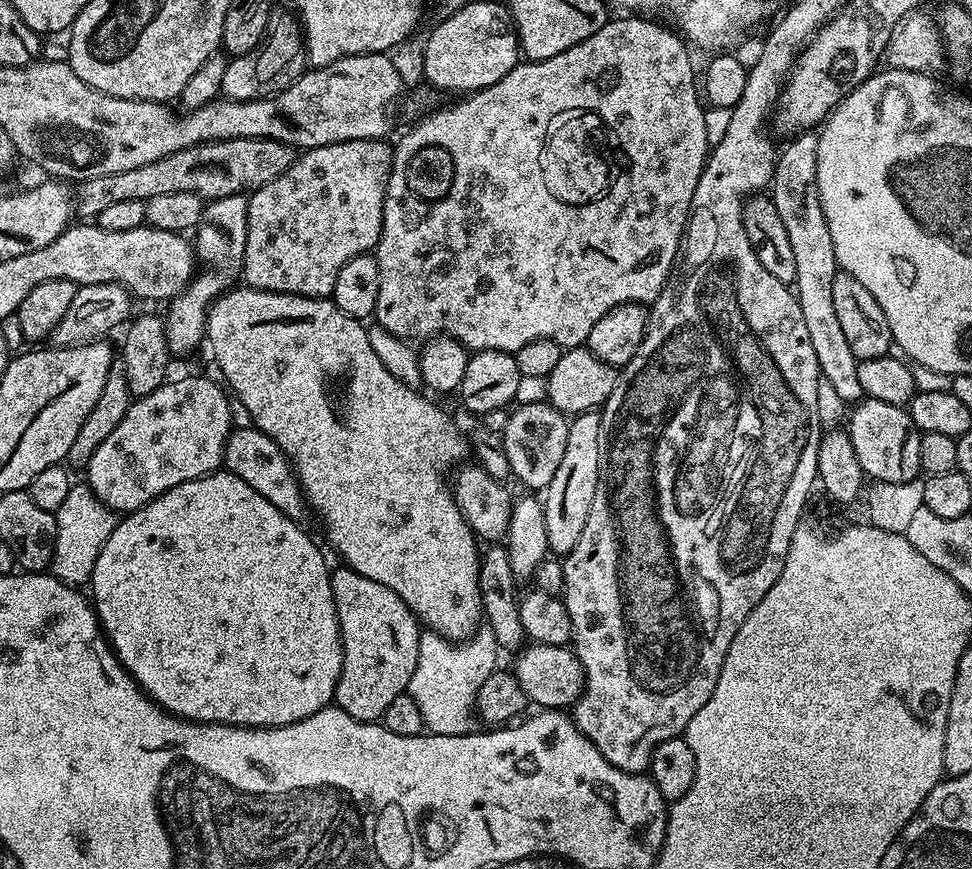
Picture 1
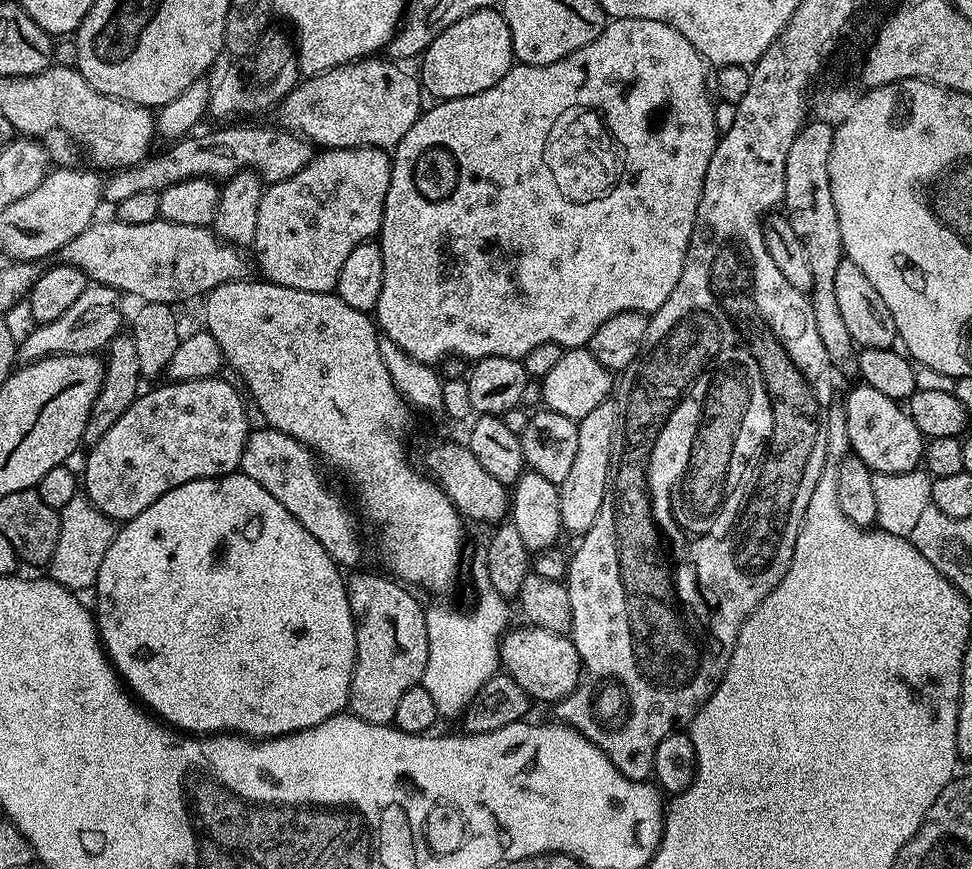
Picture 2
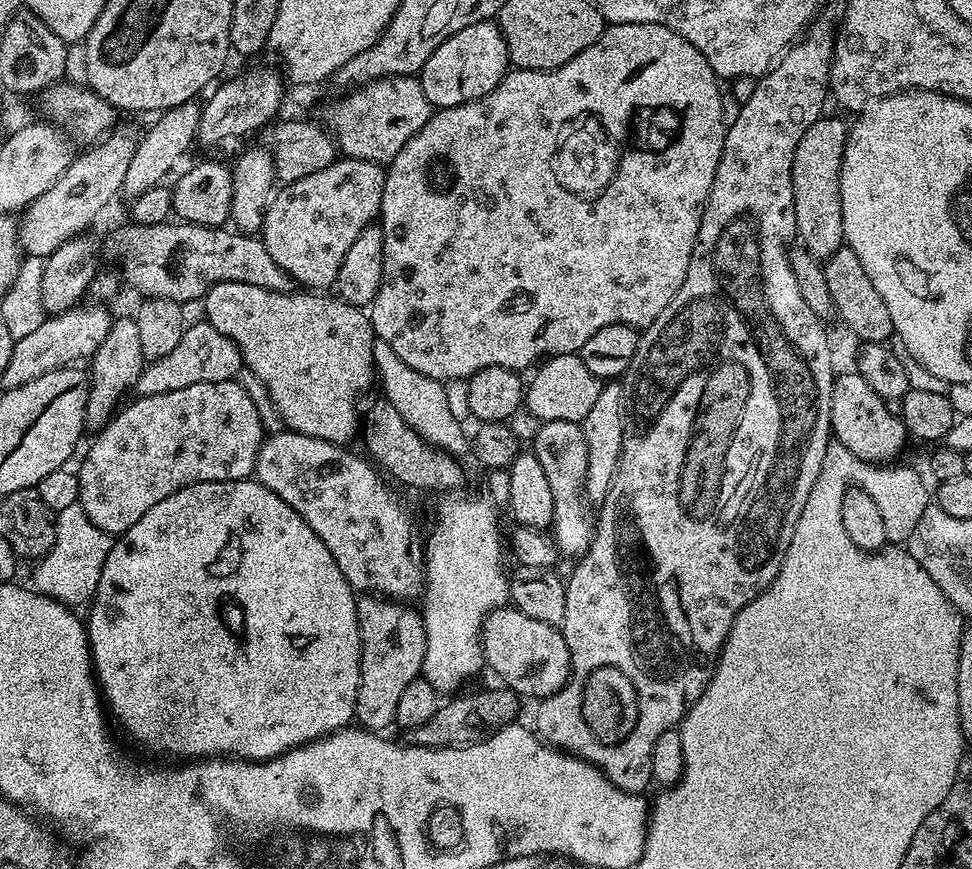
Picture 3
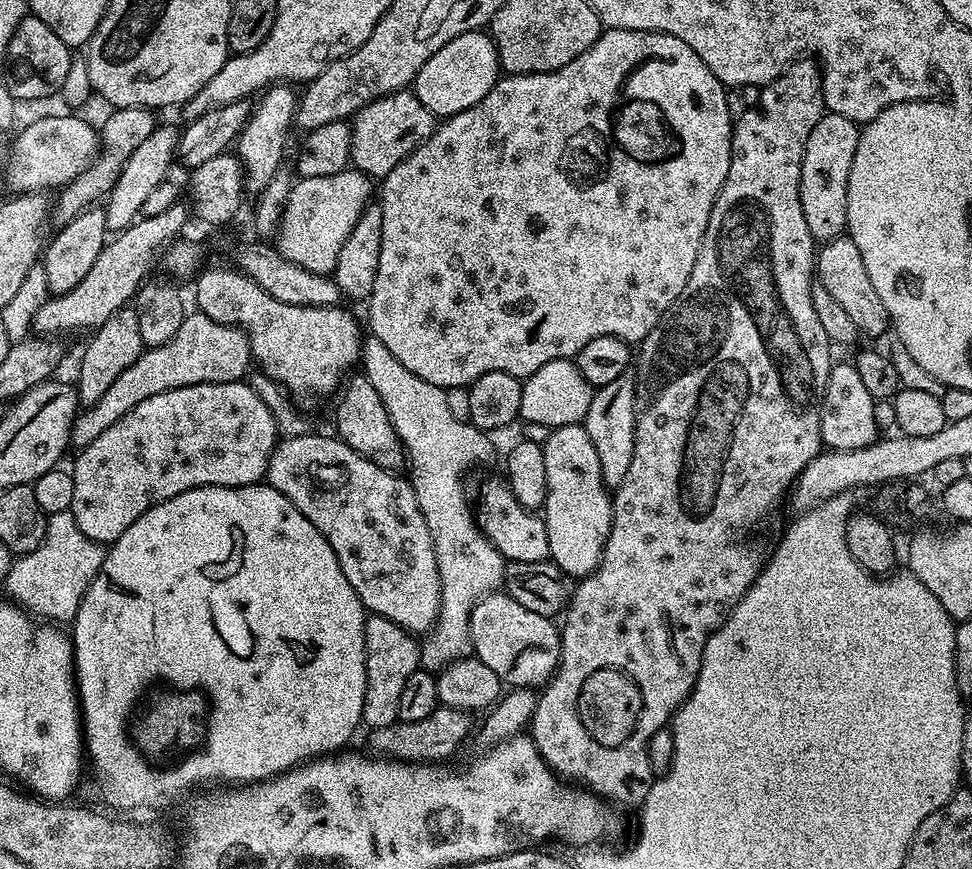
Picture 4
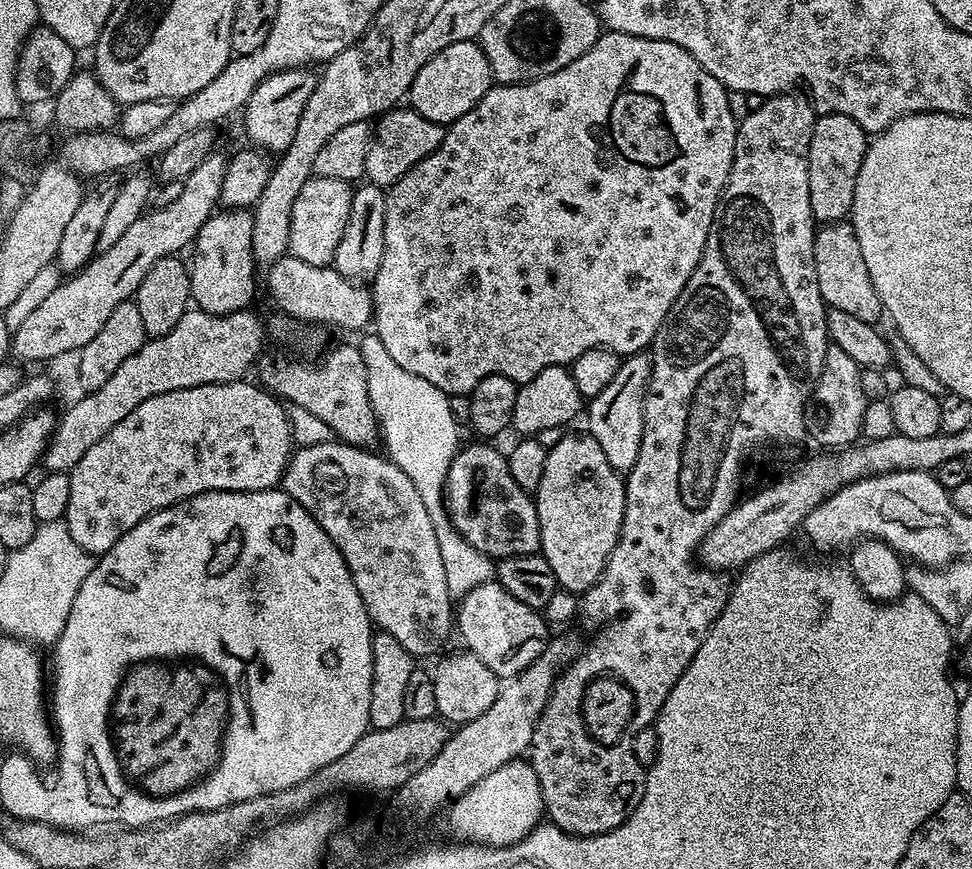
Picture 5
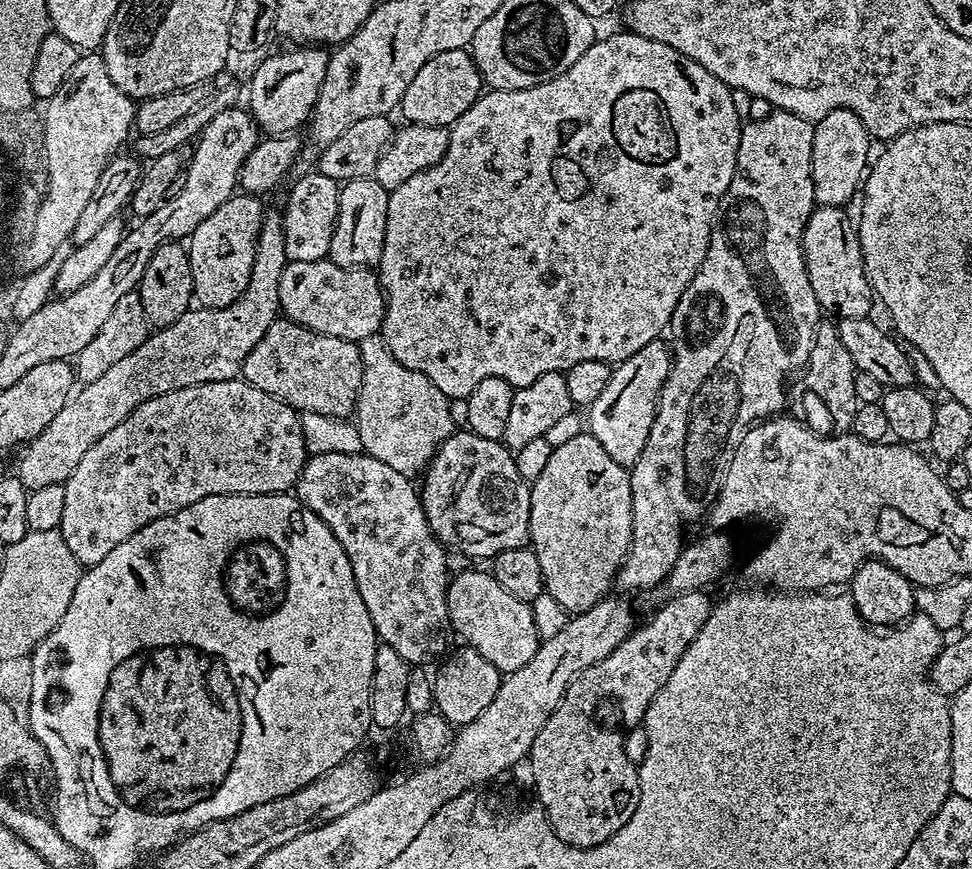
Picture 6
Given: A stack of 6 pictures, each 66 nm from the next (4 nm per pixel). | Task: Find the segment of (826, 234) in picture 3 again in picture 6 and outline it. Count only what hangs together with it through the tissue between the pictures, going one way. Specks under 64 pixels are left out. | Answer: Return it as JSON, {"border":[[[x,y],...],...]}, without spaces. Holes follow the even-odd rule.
{"border":[[[845,108],[830,110],[822,119],[815,121],[812,130],[812,181],[814,198],[817,205],[826,208],[844,208],[852,195],[859,193],[866,169],[870,164],[868,151],[874,147],[874,141],[868,135],[866,126],[854,114]]]}

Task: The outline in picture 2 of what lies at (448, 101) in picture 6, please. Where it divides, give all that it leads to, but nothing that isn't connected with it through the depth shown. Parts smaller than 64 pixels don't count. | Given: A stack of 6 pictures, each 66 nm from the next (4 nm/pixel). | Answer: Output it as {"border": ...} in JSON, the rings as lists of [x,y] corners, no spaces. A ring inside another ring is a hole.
{"border":[[[483,8],[458,18],[446,30],[442,30],[430,42],[430,46],[419,57],[420,87],[437,101],[453,100],[482,90],[490,90],[511,70],[514,63],[510,30],[504,21],[503,11],[496,8]]]}

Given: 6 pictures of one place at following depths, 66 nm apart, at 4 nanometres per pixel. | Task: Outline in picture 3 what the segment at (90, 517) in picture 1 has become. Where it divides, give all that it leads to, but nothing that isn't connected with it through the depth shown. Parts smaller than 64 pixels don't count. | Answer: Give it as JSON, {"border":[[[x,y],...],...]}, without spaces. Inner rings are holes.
{"border":[[[79,502],[55,513],[54,523],[54,542],[49,546],[48,553],[39,557],[37,564],[40,565],[37,566],[31,583],[35,591],[41,592],[51,600],[57,600],[59,604],[87,605],[96,594],[102,566],[114,543],[113,537],[90,522],[86,510]]]}

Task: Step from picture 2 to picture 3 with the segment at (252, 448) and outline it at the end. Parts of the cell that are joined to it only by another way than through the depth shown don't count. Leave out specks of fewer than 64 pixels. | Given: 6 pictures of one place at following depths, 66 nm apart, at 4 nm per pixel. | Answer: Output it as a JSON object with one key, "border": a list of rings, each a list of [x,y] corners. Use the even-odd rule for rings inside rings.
{"border":[[[279,430],[267,437],[256,455],[254,478],[266,490],[278,494],[286,506],[290,506],[304,519],[306,526],[322,538],[326,550],[338,562],[338,570],[357,593],[375,594],[397,602],[412,602],[424,590],[425,545],[416,537],[416,524],[404,504],[384,485],[385,477],[363,455],[347,452],[347,447],[331,444],[313,436]]]}

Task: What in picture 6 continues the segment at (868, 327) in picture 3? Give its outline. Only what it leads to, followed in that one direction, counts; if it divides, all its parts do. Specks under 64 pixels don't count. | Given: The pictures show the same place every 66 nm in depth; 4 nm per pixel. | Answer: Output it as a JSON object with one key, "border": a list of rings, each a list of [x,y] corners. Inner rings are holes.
{"border":[[[823,206],[813,208],[808,221],[804,223],[800,249],[804,252],[804,269],[810,278],[810,290],[814,290],[814,298],[820,303],[821,309],[825,313],[833,312],[840,320],[849,320],[850,318],[863,320],[873,315],[874,293],[864,269],[857,225],[853,221],[851,224],[844,217],[844,214],[846,214],[844,208],[826,208]]]}

